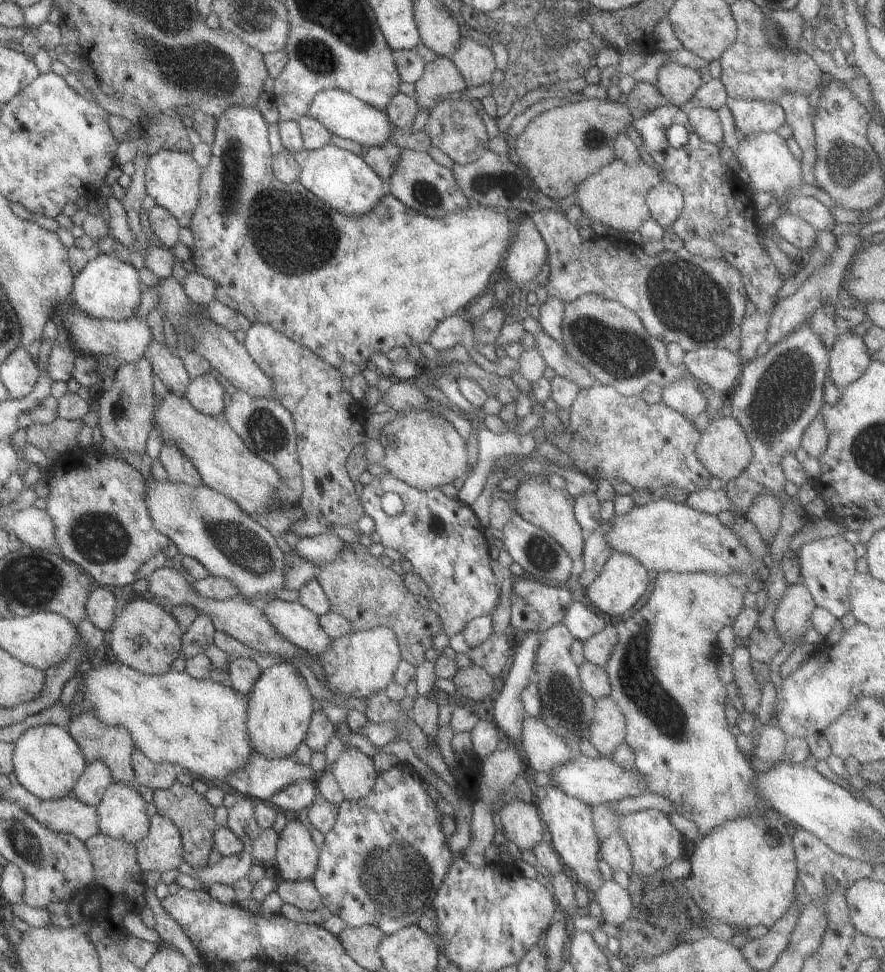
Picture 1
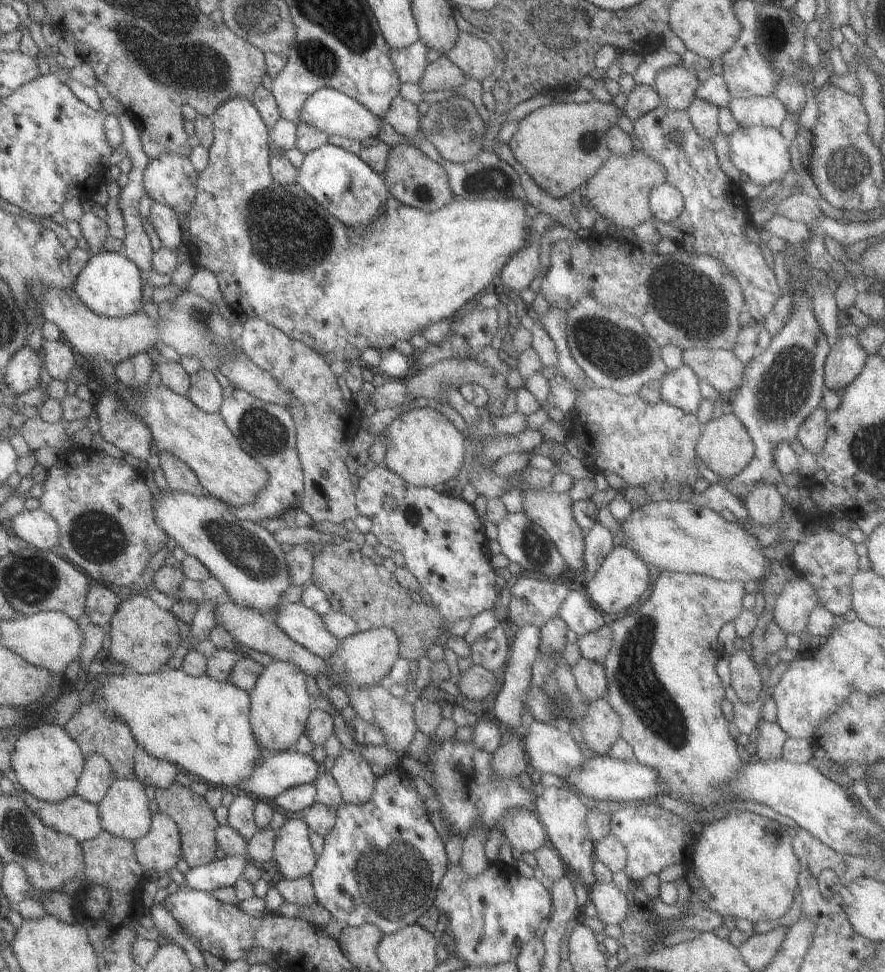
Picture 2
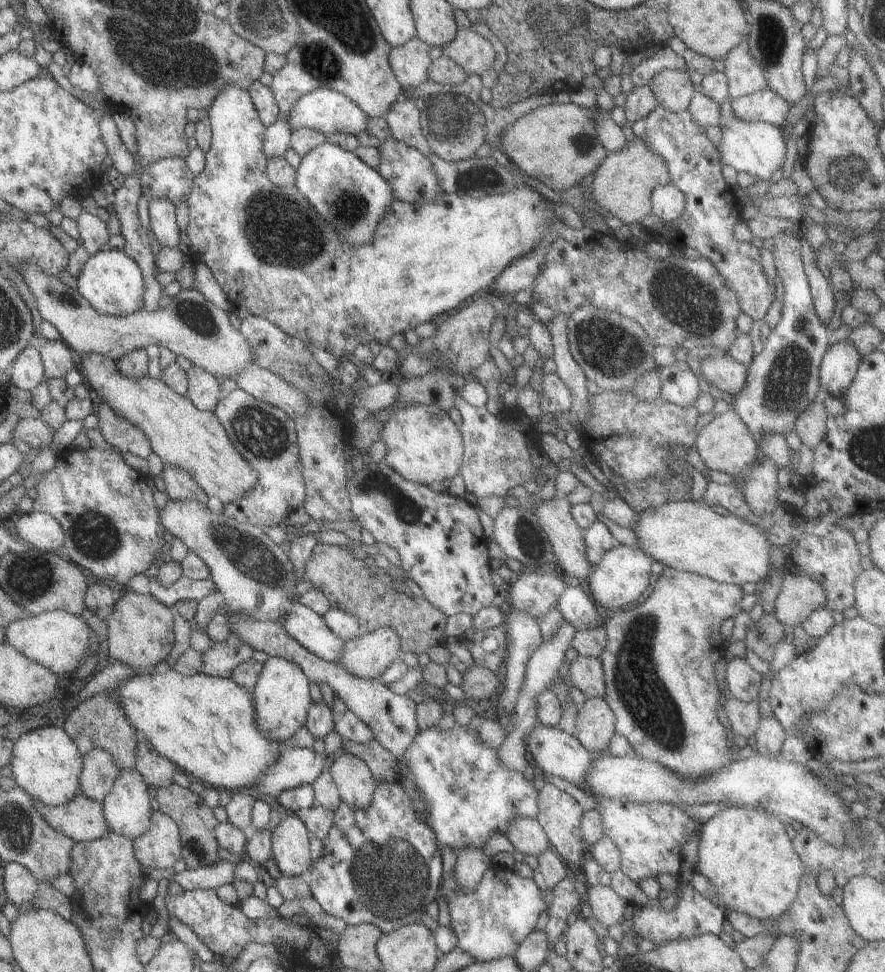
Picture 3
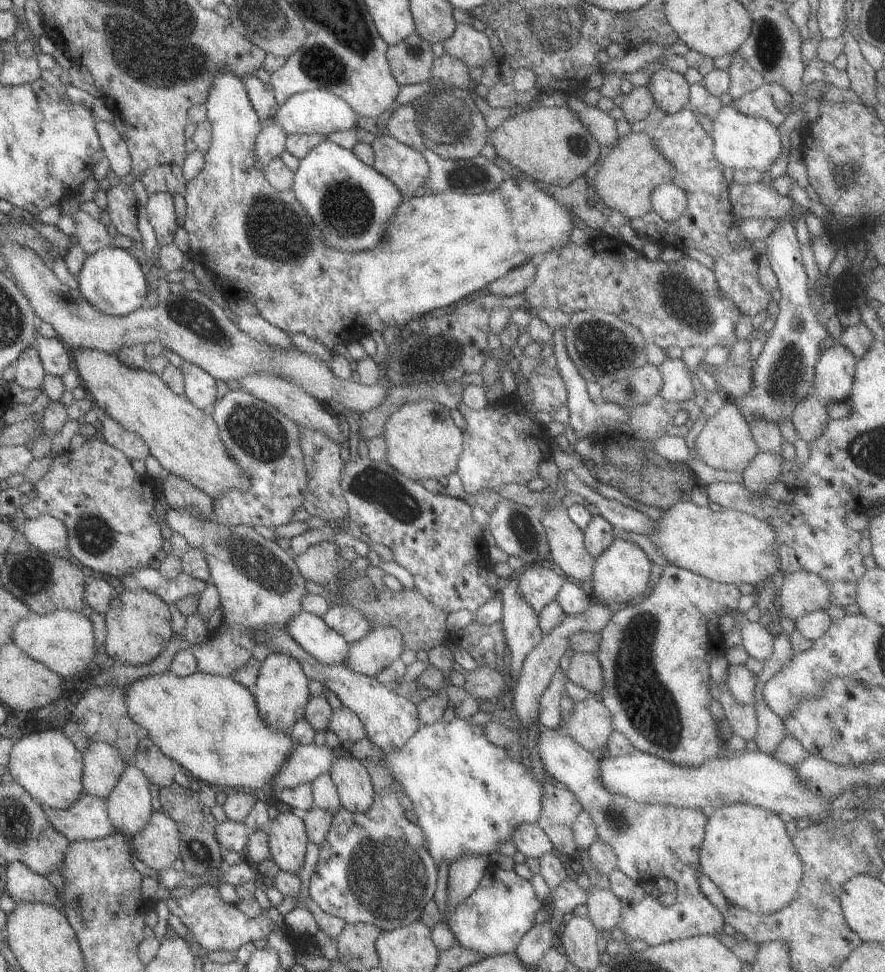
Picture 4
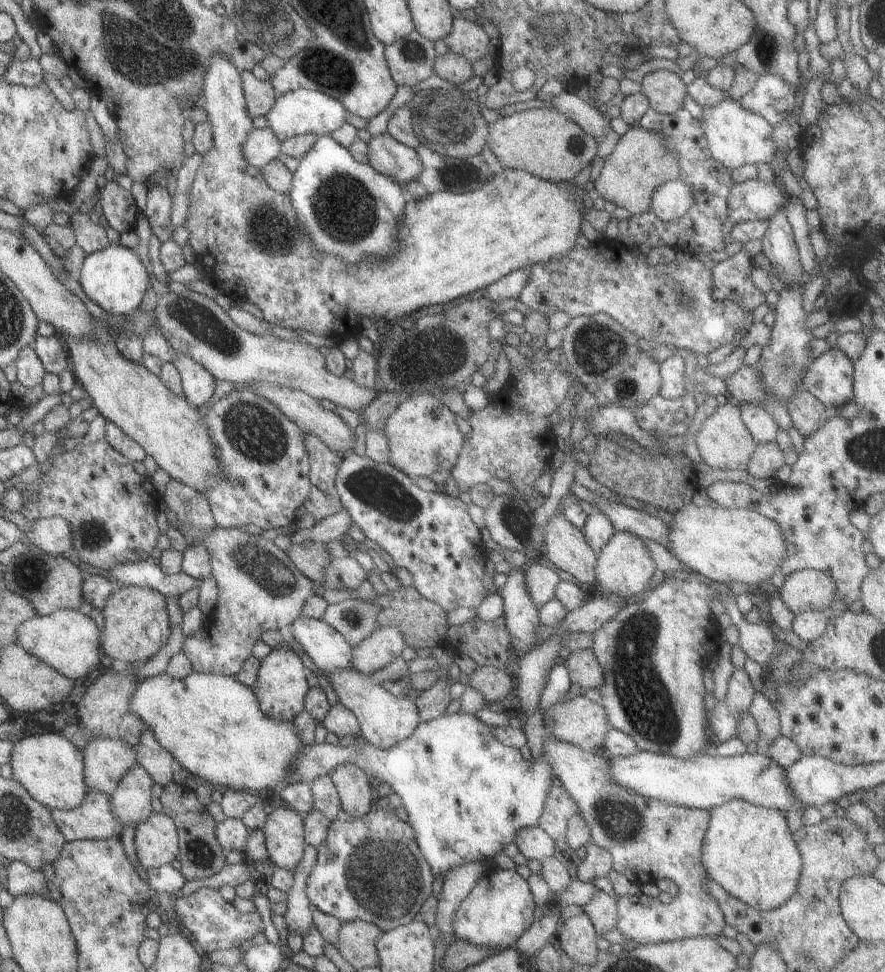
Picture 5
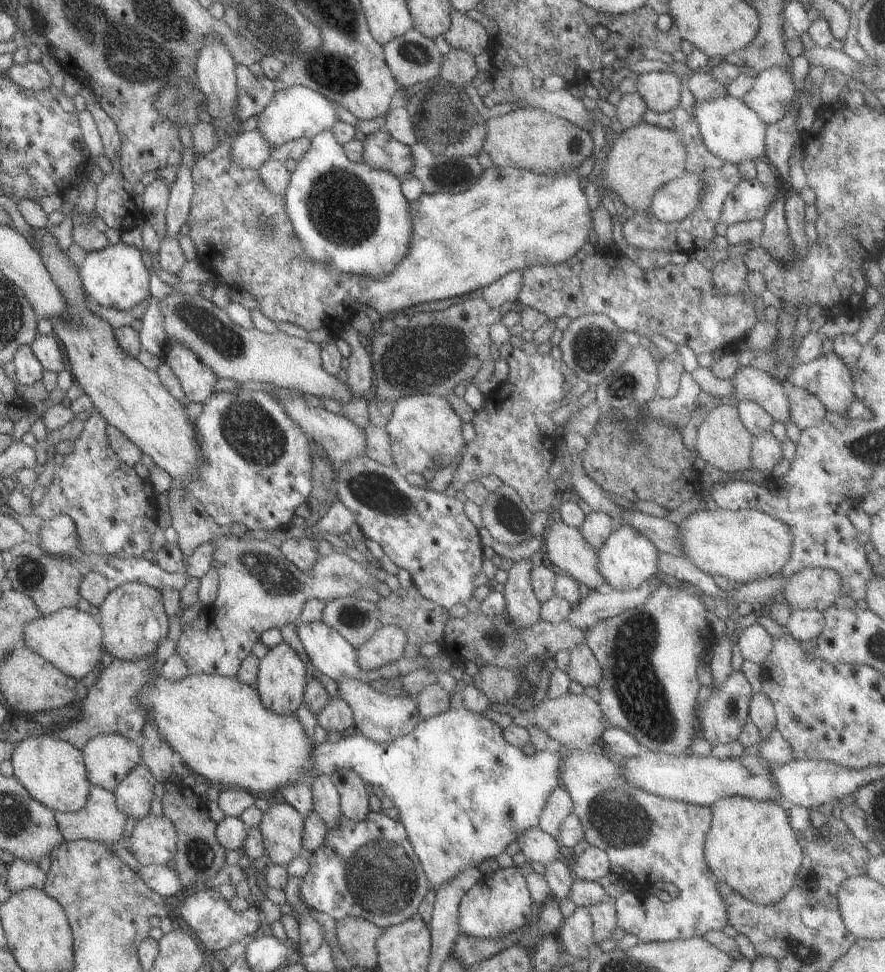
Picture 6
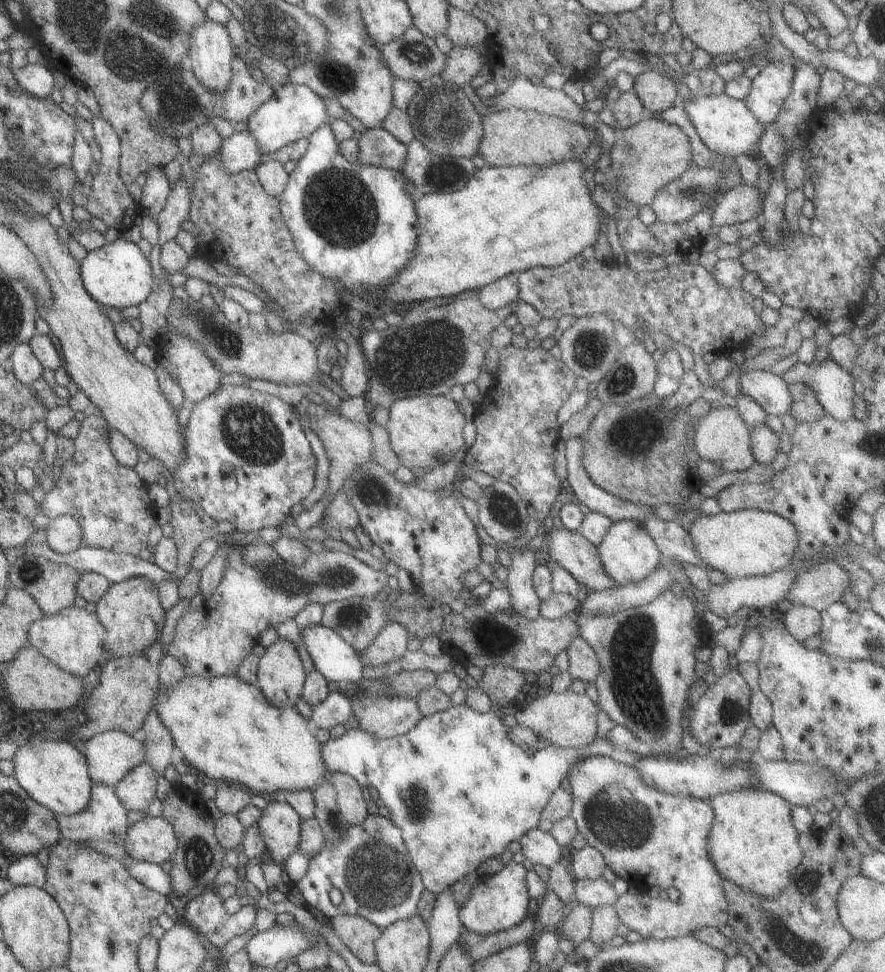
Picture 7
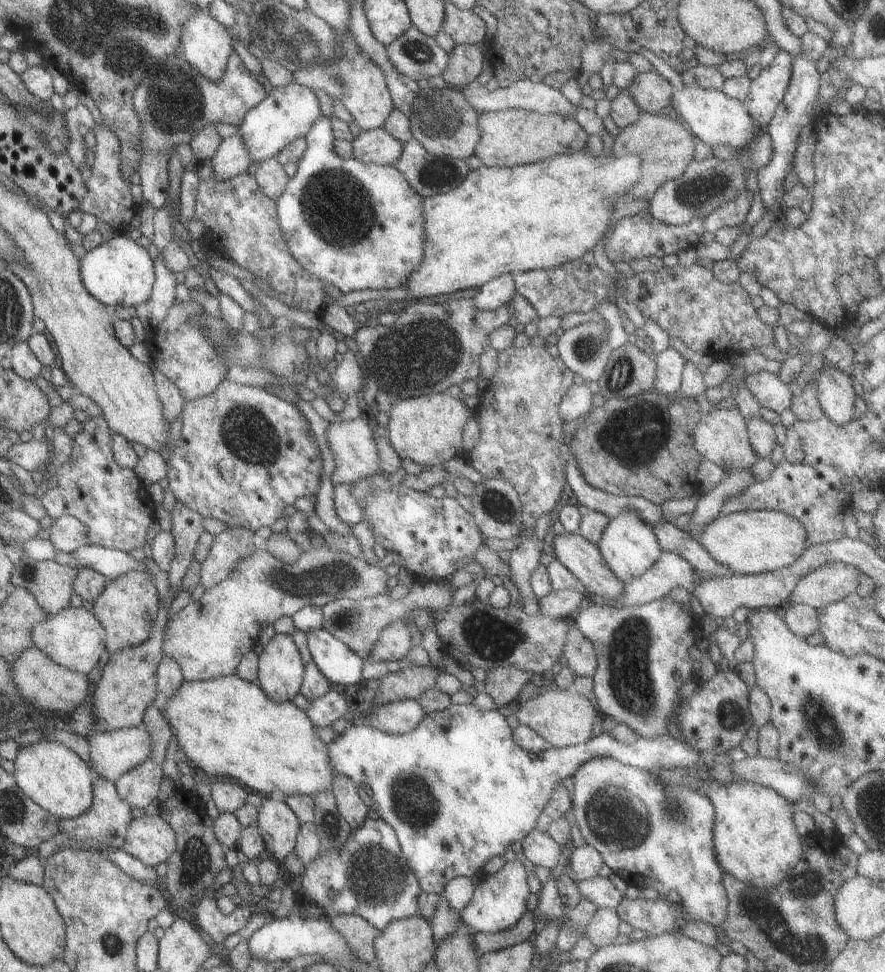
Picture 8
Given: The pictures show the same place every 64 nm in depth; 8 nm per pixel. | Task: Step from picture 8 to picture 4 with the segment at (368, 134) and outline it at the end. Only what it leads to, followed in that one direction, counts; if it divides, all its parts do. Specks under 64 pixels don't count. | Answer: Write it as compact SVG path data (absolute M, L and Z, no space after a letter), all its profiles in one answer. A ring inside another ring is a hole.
M386 134L376 137L370 146L375 154L373 167L397 186L404 200L429 194L428 188L425 186L429 166L419 150L405 145L403 142L398 142L398 140Z

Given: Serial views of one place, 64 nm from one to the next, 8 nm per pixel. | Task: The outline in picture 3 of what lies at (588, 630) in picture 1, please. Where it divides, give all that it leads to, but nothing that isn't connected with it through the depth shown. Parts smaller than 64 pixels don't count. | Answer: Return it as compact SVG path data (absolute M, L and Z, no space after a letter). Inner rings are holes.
M567 585L555 606L577 631L593 629L601 622L596 602L584 591L584 585Z

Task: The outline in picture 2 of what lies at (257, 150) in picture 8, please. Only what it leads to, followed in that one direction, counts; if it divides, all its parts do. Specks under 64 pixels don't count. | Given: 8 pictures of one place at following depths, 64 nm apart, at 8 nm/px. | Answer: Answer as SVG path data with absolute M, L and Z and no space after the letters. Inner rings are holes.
M324 87L311 94L303 103L299 113L298 122L300 121L308 125L314 125L318 130L323 130L329 135L338 135L362 142L362 140L368 140L372 136L378 138L380 124L382 124L384 118L381 119L371 113L365 106L343 92Z

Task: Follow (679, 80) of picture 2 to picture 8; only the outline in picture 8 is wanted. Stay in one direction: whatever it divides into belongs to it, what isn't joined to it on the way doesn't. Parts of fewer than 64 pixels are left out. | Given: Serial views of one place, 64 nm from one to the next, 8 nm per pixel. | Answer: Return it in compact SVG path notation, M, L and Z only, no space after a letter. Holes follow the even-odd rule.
M656 70L637 73L628 91L646 113L660 113L669 108L675 88Z

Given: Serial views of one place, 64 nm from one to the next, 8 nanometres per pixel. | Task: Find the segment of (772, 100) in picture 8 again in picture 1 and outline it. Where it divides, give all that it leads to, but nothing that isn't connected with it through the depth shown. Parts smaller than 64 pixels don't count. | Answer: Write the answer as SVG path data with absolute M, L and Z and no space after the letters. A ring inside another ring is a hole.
M728 97L725 105L732 111L737 137L774 132L786 120L778 103Z

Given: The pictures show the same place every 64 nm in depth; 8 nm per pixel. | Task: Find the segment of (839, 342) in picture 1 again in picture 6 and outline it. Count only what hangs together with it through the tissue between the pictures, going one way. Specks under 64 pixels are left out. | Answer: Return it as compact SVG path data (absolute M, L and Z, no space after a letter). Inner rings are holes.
M834 351L824 353L808 363L800 362L796 364L791 368L789 376L784 380L788 380L789 387L803 388L810 394L817 396L827 408L829 414L845 415L846 409L855 399L851 370Z

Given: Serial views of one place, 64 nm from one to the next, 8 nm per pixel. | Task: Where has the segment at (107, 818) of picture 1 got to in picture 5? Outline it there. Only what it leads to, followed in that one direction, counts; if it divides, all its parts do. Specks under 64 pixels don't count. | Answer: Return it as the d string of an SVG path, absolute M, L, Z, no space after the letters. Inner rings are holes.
M131 766L110 795L110 810L123 826L143 823L154 811L150 800L155 782L142 766Z

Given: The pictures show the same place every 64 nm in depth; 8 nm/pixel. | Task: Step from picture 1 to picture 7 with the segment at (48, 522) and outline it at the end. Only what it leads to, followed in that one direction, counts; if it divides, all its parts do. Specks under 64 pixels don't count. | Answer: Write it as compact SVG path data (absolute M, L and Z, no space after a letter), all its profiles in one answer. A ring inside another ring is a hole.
M70 515L50 519L45 532L44 542L57 553L69 553L83 545L80 525Z

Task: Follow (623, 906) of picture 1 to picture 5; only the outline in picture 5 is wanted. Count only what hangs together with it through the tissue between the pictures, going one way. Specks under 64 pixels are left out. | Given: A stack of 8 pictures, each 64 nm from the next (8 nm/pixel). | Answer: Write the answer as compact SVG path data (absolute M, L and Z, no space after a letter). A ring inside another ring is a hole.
M600 890L583 907L590 917L597 936L604 937L617 928L617 898Z

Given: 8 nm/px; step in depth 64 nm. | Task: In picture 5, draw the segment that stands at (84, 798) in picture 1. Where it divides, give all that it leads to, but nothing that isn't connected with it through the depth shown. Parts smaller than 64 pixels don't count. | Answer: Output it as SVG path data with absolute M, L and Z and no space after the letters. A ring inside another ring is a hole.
M90 739L82 751L84 782L90 791L112 794L124 773L137 764L136 749L120 739Z

